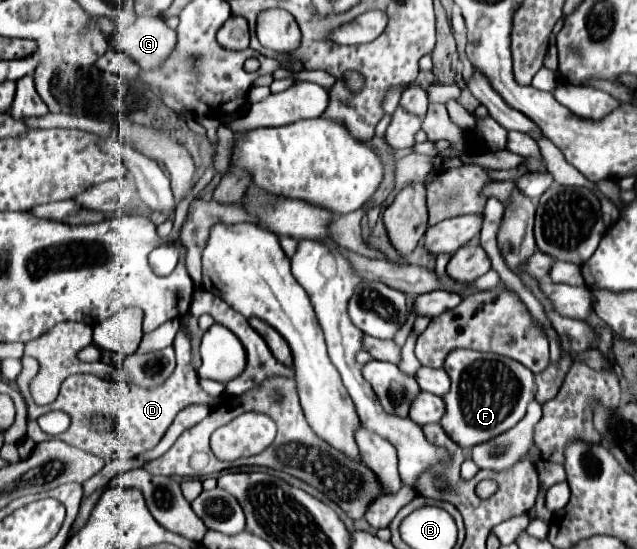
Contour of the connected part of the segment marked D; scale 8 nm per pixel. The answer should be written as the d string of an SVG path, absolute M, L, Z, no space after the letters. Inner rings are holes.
M185 327L179 329L179 333L175 335L173 341L173 349L177 355L177 367L171 373L171 377L161 385L161 387L141 387L141 385L133 385L133 383L119 383L113 379L101 379L97 375L71 375L63 381L61 391L57 395L57 399L53 403L49 403L47 407L39 407L30 395L29 385L35 379L35 375L39 373L39 363L33 357L23 357L23 371L17 377L17 385L19 385L20 393L23 396L27 406L28 428L27 437L33 439L35 443L51 439L51 435L47 435L45 431L41 431L41 427L37 425L37 417L45 415L49 411L65 411L71 417L71 425L67 431L63 431L61 435L57 435L61 441L81 447L101 459L105 459L107 463L113 459L133 459L139 453L145 453L149 449L153 449L161 437L165 435L167 427L173 423L173 419L177 417L177 413L181 409L185 409L191 403L207 403L207 405L215 405L219 403L219 399L209 397L201 387L199 387L199 375L195 371L195 367L191 365L191 337L189 331ZM85 415L105 415L105 417L113 417L115 419L115 429L111 433L97 433L91 431L85 423Z

